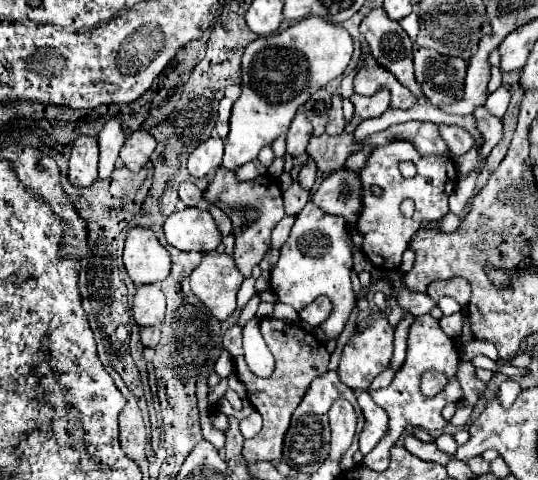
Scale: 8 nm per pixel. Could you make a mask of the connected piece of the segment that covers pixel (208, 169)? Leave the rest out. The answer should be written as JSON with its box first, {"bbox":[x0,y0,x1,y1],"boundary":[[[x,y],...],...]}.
{"bbox":[189,136,223,178],"boundary":[[[211,136],[203,144],[199,144],[191,154],[189,154],[189,172],[195,178],[209,176],[213,170],[219,168],[223,156],[223,140],[219,136]]]}

